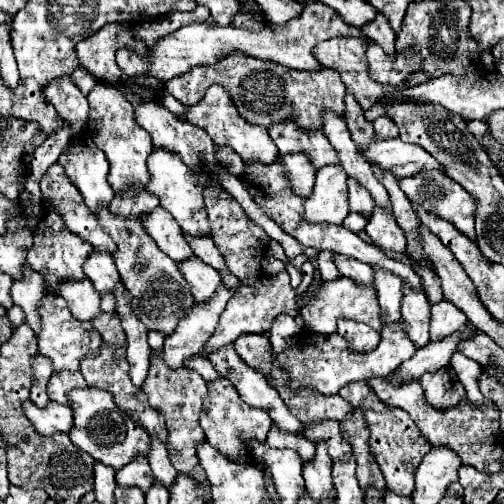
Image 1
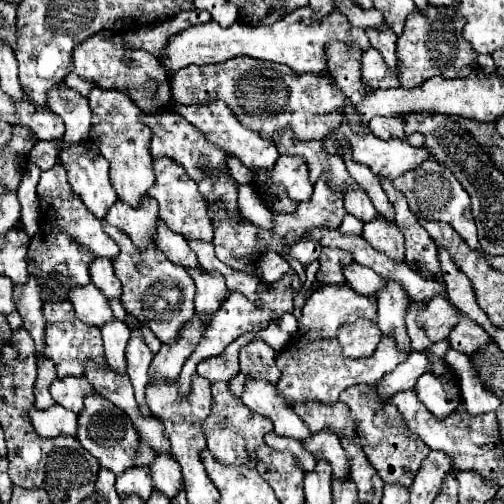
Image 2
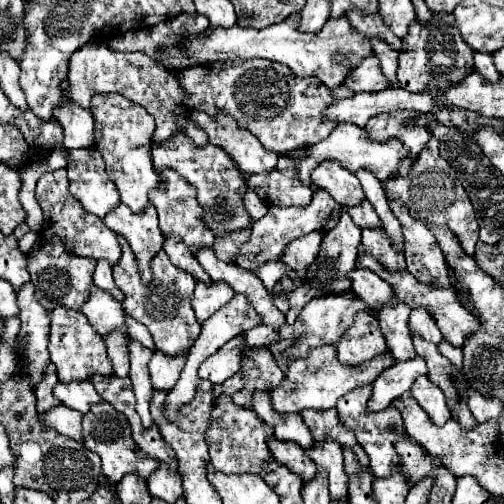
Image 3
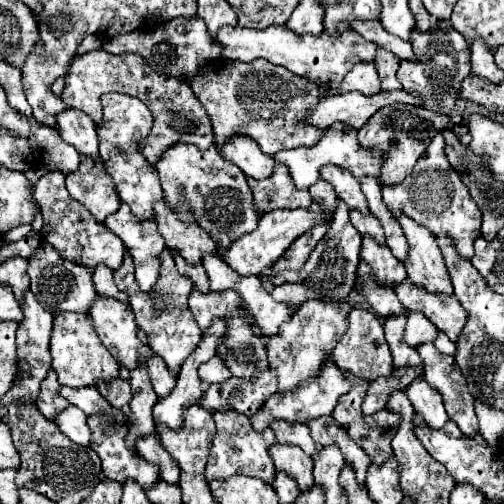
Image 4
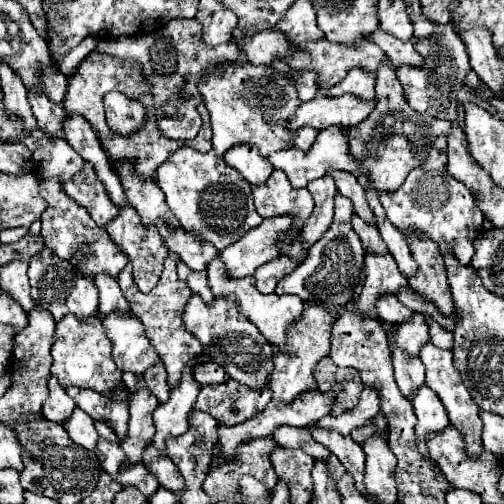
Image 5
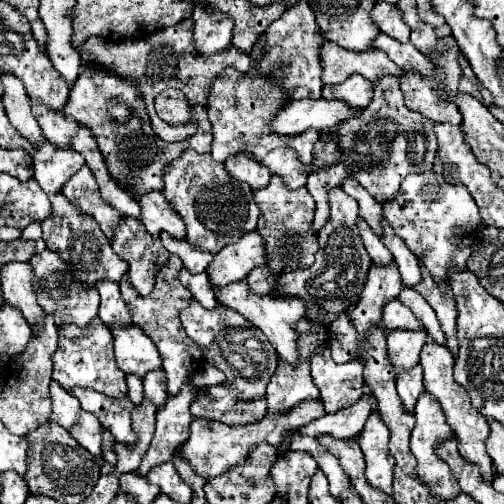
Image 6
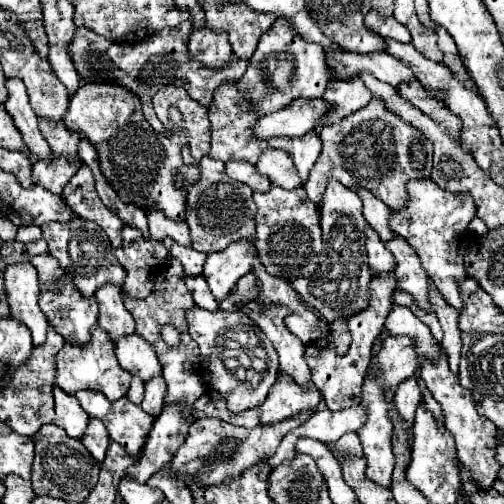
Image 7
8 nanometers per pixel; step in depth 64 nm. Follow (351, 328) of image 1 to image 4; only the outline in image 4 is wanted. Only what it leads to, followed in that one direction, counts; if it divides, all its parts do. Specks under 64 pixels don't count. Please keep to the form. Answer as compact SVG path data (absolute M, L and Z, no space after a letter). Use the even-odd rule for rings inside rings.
M356 308L350 312L348 330L342 336L340 344L336 344L336 348L332 350L332 358L338 364L338 368L358 374L362 380L368 380L368 382L376 380L378 376L388 376L392 372L392 356L384 340L384 328L370 310Z

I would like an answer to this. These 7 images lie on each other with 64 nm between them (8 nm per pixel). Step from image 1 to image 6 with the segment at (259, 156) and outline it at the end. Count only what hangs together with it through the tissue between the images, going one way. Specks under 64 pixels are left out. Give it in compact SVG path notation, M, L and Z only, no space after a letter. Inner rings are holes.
M236 154L230 156L226 162L226 168L230 172L230 176L234 176L236 180L246 182L252 190L260 190L268 184L272 172L268 172L268 168L264 168L260 164L260 160L256 160L250 154Z

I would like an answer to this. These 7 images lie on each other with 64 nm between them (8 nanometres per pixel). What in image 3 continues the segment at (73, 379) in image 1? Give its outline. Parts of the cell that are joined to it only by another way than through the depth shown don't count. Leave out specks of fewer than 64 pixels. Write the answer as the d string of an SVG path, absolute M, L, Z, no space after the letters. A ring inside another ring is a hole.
M82 380L82 382L76 382L76 384L62 384L62 382L58 382L56 388L52 390L52 394L64 406L68 406L72 410L78 410L82 414L88 412L90 404L102 402L102 398L98 396L98 392L94 390L94 386L92 386L90 380Z

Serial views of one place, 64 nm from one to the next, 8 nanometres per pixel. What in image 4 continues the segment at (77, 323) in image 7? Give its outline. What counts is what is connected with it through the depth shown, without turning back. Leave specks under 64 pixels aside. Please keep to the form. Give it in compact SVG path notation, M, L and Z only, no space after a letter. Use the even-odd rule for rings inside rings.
M40 244L40 250L36 250L30 256L30 266L28 266L28 274L32 278L30 290L34 292L36 300L52 314L56 312L88 312L90 304L96 298L96 290L94 290L94 282L92 282L92 272L90 268L80 268L80 264L68 262L62 256L58 256L56 248L52 248L50 244Z

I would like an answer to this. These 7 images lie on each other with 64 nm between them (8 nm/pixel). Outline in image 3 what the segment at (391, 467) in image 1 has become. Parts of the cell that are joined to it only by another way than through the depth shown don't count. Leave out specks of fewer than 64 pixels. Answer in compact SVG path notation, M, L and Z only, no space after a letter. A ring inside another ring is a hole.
M358 386L352 392L348 392L346 396L342 396L338 400L338 416L340 420L354 430L358 444L364 448L364 452L368 452L370 458L370 468L376 476L392 476L394 470L398 470L400 474L404 474L404 468L400 468L400 456L396 454L396 440L400 440L400 436L406 436L404 424L402 424L402 416L393 405L388 406L384 410L378 412L368 412L366 404L372 396L372 388L370 386Z

